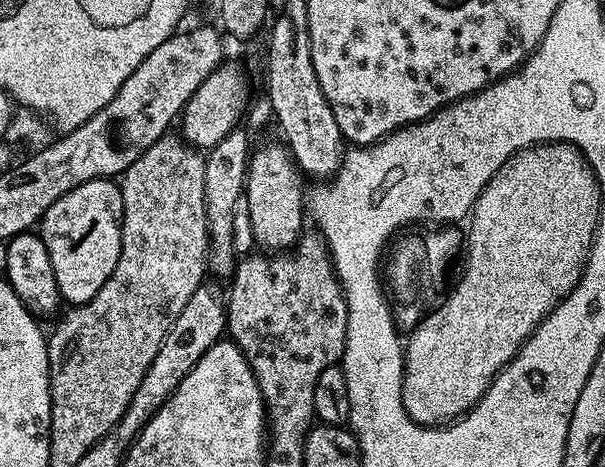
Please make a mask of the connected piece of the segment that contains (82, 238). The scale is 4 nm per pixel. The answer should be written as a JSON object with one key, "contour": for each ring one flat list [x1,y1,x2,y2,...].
{"contour":[[94,178,66,192,44,214,38,233,44,239,61,299,72,306,89,302,106,284,120,255,120,223,124,213,120,187,107,178]]}

